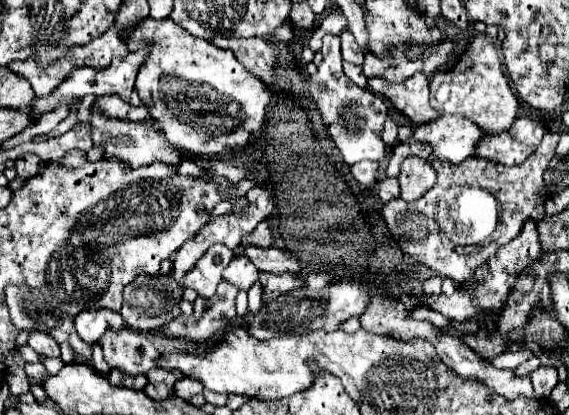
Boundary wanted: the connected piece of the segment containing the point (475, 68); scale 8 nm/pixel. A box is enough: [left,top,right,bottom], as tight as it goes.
[430,34,520,134]

